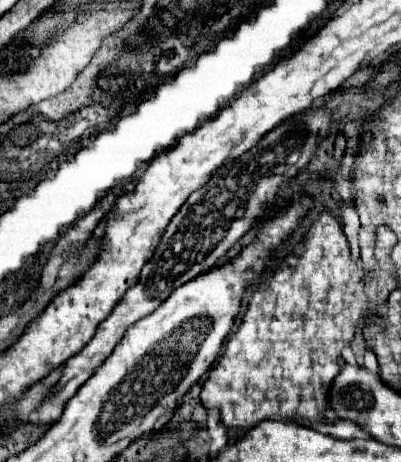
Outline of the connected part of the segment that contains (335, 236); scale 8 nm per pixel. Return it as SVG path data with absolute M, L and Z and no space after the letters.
M320 211L302 239L302 251L286 255L268 277L268 283L252 295L238 331L228 339L220 363L202 385L200 397L204 407L216 407L220 411L222 423L230 429L230 435L242 435L242 429L254 427L264 419L286 421L304 417L312 423L324 421L322 413L328 405L326 393L340 371L340 351L350 345L362 313L368 311L364 279L366 271L352 257L340 221L332 213Z

